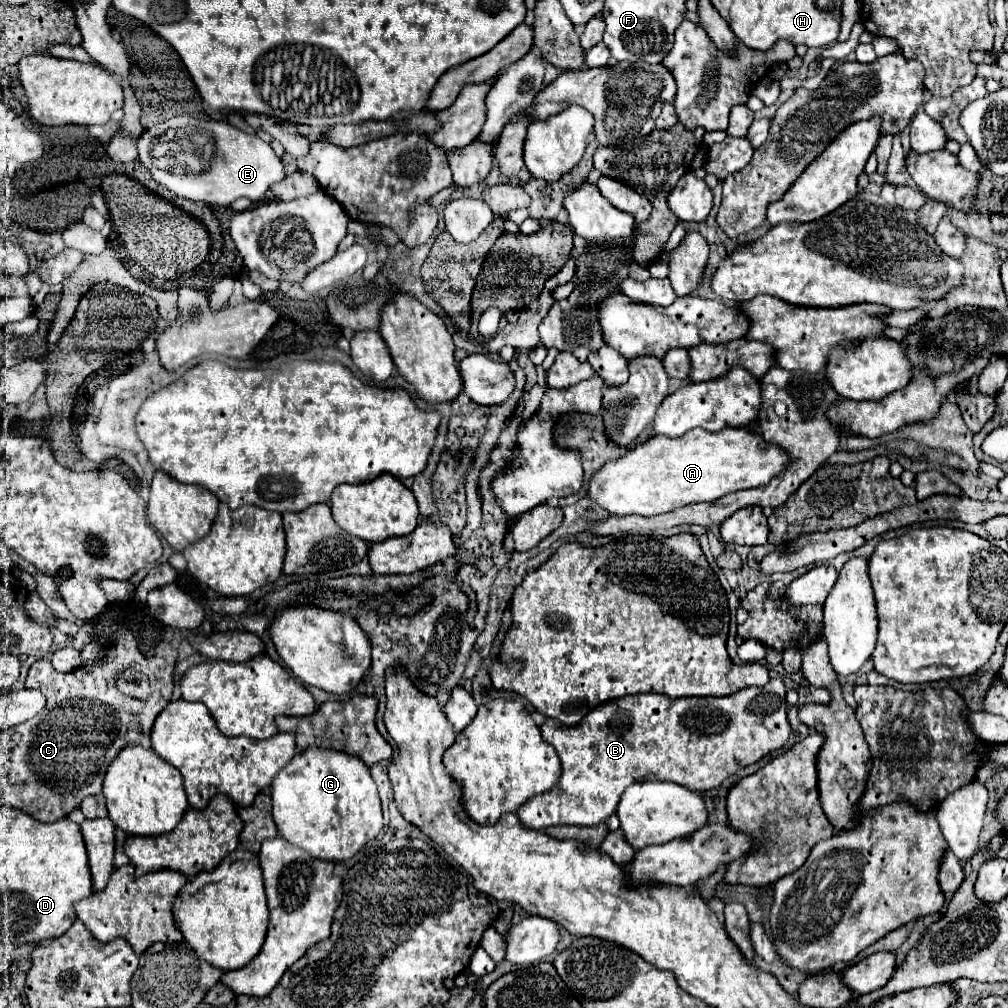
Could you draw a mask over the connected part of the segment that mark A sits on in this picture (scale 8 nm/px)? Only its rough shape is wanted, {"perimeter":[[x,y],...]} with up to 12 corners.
{"perimeter":[[747,428],[657,434],[589,498],[659,516],[767,484],[787,454]]}

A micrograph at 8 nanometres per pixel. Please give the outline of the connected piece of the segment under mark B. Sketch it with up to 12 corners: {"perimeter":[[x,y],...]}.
{"perimeter":[[785,684],[545,720],[523,826],[601,824],[633,782],[709,792],[791,734]]}

